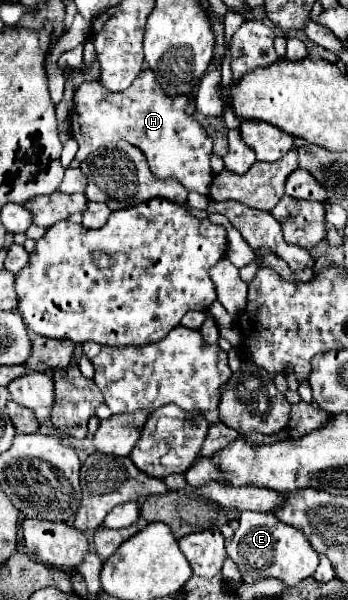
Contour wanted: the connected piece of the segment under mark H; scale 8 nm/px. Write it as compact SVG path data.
M149 68L141 70L135 82L123 92L103 90L99 80L79 84L71 106L71 136L79 144L75 158L83 162L97 148L123 140L137 146L147 156L151 172L157 178L175 178L189 192L195 190L209 196L209 186L213 180L213 170L209 166L213 140L195 116L185 112L189 100L191 96L169 98Z

